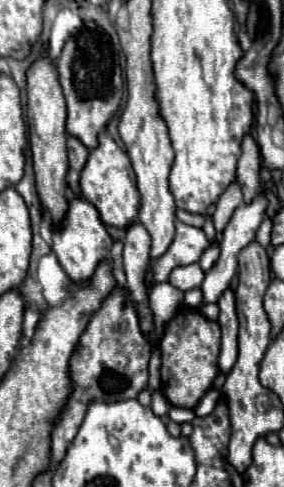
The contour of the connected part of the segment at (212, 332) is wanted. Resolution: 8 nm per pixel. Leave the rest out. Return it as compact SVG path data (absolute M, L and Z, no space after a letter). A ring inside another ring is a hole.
M183 306L165 326L161 338L161 390L171 406L179 408L195 408L203 394L211 388L213 376L217 376L219 366L219 344L221 330L219 324L207 320L199 310ZM213 354L215 354L215 370L213 370Z

